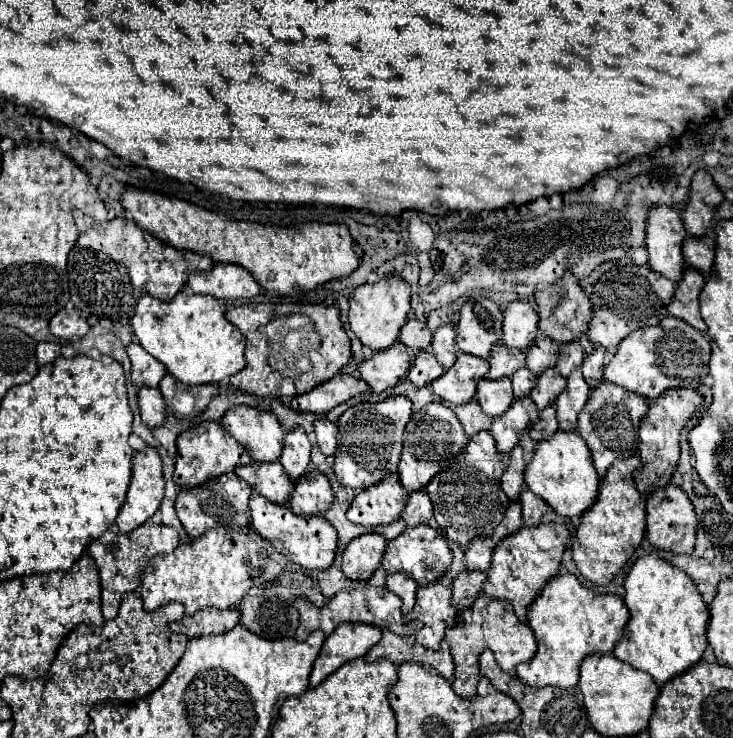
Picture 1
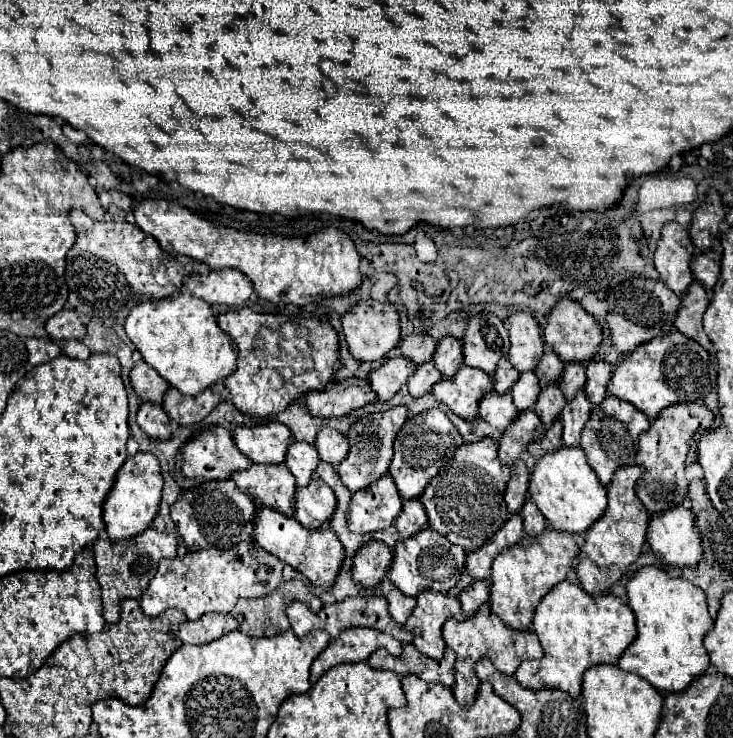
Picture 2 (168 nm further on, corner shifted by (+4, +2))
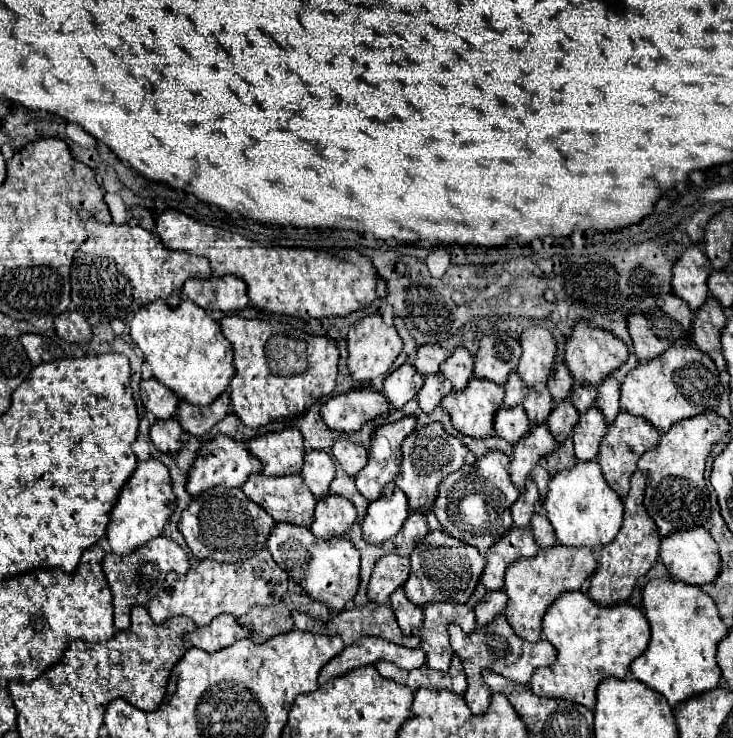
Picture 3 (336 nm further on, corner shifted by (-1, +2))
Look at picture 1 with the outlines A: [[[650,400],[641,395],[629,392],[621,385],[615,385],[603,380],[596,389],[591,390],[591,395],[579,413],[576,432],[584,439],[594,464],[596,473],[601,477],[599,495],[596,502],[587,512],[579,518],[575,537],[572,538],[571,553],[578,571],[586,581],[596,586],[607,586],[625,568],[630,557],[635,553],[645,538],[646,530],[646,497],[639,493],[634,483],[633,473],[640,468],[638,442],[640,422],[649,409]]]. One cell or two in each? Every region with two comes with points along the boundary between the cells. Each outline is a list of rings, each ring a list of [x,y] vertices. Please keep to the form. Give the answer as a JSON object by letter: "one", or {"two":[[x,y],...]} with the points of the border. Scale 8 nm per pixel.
{"A":{"two":[[637,455],[618,458],[607,469],[603,478]]}}

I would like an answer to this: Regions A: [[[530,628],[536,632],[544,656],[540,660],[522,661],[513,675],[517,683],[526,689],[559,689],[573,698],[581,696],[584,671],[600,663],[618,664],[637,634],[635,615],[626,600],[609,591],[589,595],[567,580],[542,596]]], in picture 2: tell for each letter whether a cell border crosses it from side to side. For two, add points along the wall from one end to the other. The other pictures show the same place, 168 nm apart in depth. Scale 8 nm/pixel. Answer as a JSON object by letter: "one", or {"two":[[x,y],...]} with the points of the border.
{"A":"one"}

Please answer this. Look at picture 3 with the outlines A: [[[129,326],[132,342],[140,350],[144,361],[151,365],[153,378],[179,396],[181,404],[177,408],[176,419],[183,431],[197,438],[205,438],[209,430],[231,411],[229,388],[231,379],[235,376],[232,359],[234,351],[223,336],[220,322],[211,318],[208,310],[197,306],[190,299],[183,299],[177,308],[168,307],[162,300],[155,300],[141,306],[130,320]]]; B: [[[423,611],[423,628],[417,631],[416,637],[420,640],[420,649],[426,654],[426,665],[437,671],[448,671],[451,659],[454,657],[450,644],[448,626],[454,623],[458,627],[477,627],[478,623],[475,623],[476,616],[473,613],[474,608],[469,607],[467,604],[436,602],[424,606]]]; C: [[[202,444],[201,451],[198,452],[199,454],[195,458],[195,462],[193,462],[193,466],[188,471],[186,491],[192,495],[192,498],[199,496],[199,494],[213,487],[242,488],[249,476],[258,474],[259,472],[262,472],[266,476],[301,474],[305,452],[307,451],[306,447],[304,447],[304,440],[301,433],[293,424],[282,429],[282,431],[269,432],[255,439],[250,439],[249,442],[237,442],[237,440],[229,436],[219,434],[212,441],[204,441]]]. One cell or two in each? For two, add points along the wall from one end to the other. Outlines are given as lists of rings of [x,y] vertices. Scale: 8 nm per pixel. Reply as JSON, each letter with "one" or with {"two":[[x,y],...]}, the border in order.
{"A":{"two":[[228,389],[225,389],[209,404],[204,406],[198,406],[181,400]]},"B":"one","C":{"two":[[246,442],[248,450],[260,462],[262,471]]}}

